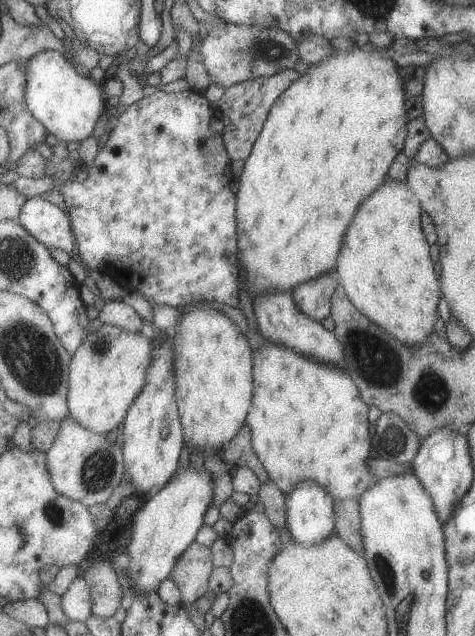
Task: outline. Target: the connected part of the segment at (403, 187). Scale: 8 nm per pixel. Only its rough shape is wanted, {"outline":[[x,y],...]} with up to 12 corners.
{"outline":[[406,182],[356,209],[336,259],[352,306],[408,348],[440,280]]}

